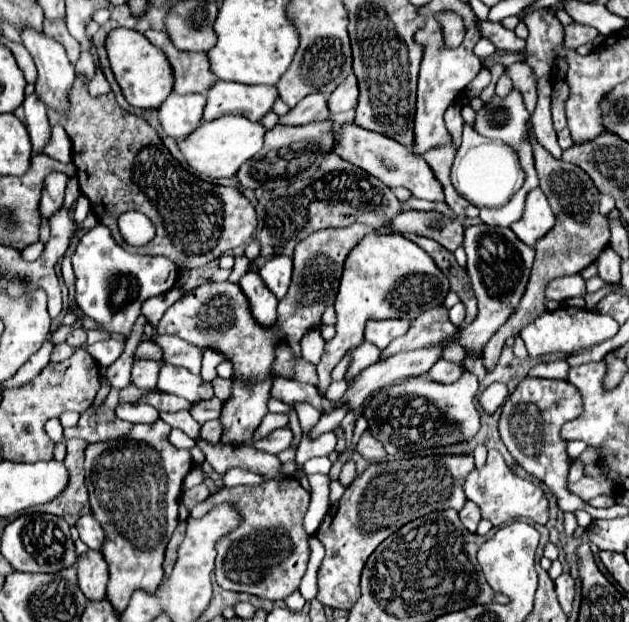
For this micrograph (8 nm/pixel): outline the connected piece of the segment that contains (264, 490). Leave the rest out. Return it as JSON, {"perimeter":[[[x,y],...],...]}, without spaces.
{"perimeter":[[[294,477],[278,483],[264,481],[252,487],[222,487],[218,493],[210,495],[204,505],[196,507],[190,515],[198,519],[200,515],[204,515],[204,509],[216,507],[218,503],[234,503],[238,507],[238,513],[242,515],[242,523],[238,525],[238,529],[216,543],[218,555],[214,573],[218,585],[222,589],[244,591],[270,601],[286,599],[292,591],[298,589],[310,557],[310,535],[304,531],[302,523],[308,511],[308,491],[302,489]]]}

